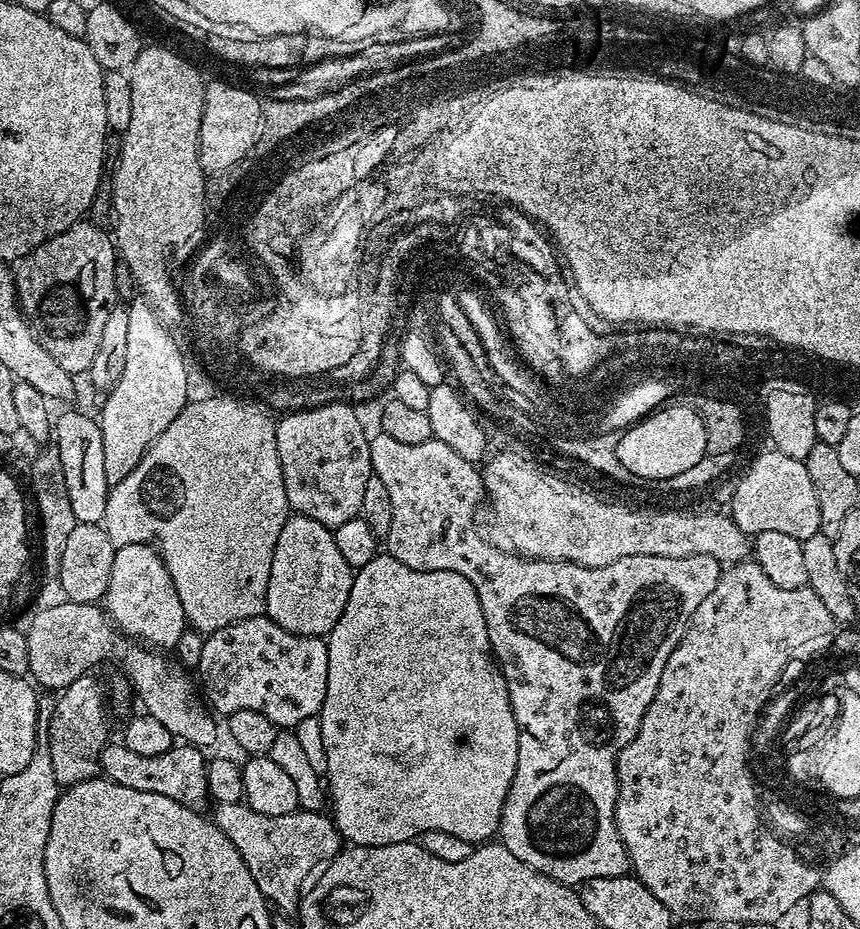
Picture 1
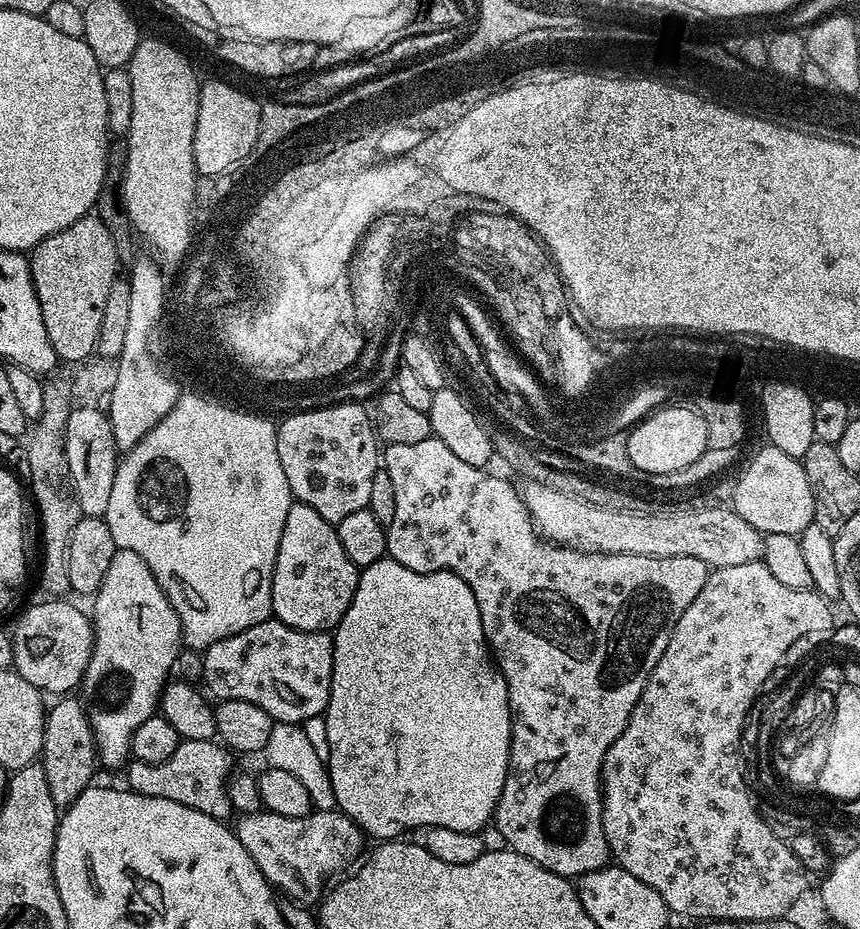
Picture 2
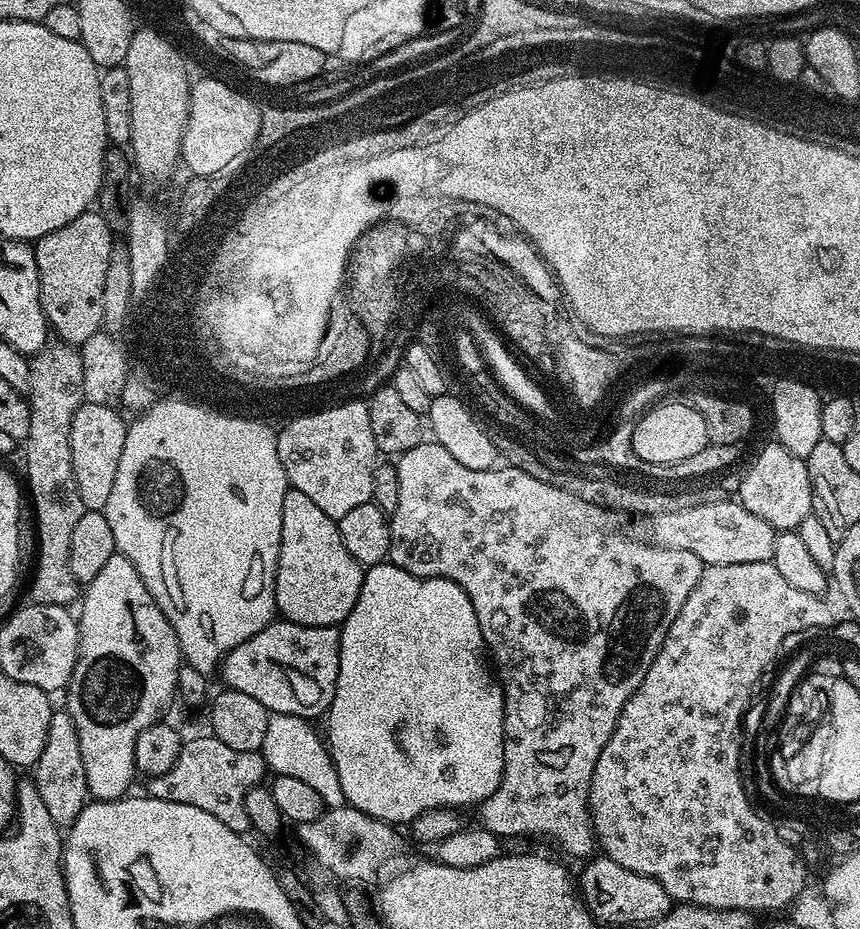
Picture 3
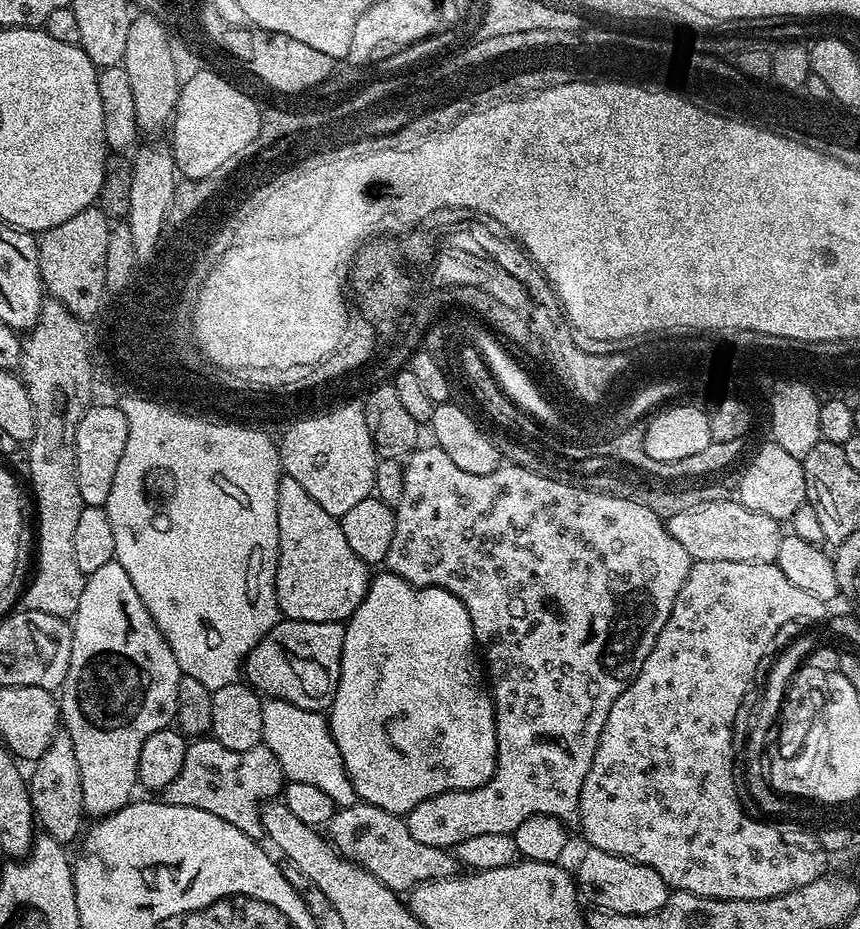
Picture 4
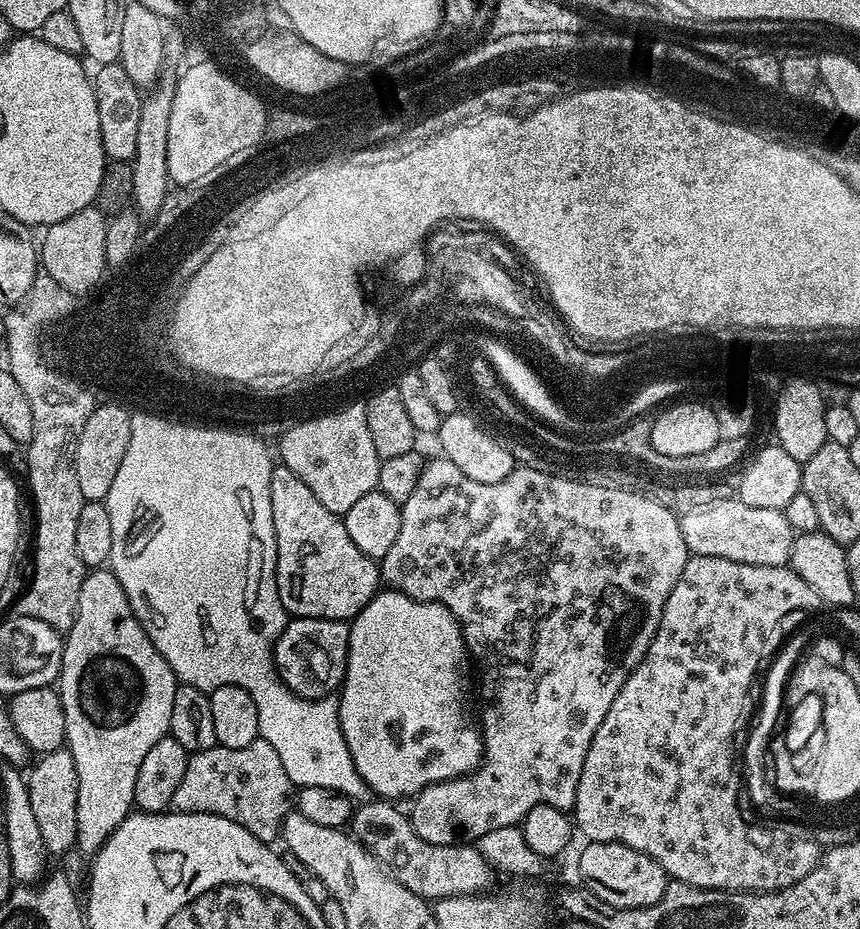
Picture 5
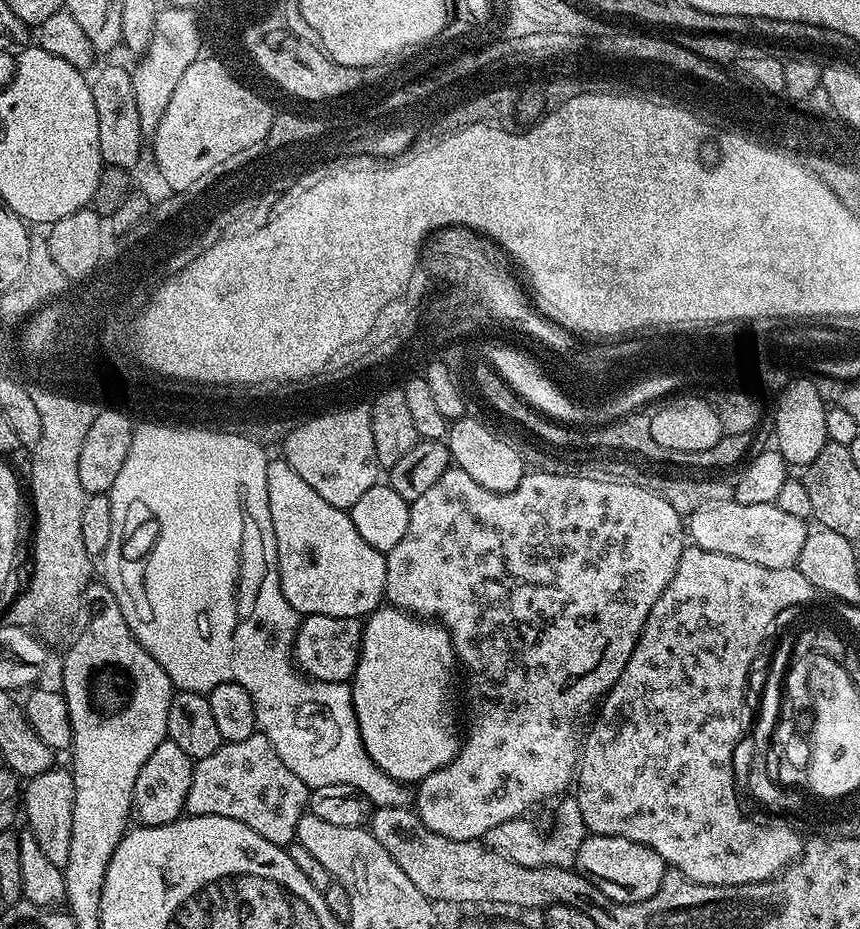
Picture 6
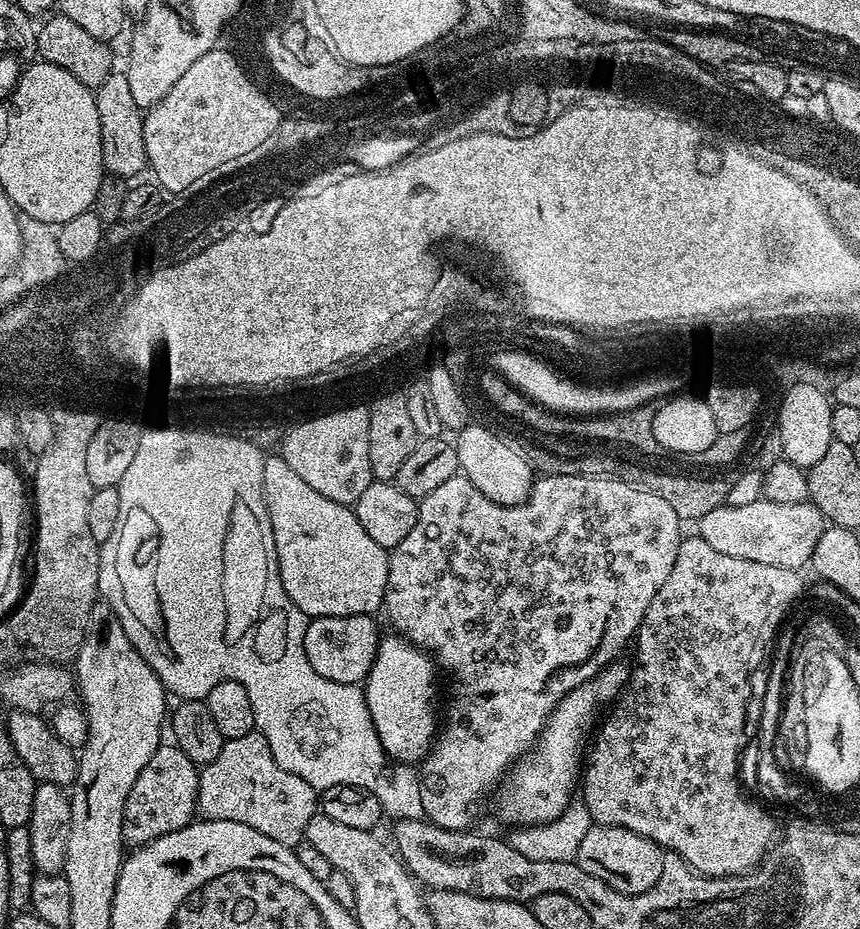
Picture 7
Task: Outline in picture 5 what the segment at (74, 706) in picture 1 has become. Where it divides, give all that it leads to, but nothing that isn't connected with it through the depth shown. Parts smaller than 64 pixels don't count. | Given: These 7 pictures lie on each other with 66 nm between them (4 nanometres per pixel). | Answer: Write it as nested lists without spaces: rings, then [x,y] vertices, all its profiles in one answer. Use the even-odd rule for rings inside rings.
[[[67,746],[43,753],[36,765],[31,765],[32,773],[27,773],[30,790],[30,807],[34,809],[34,819],[42,833],[42,842],[49,857],[64,856],[76,848],[78,838],[78,770],[74,770],[74,758]]]

